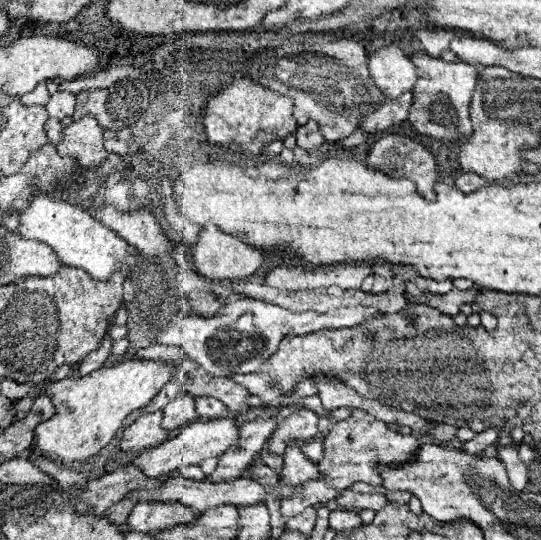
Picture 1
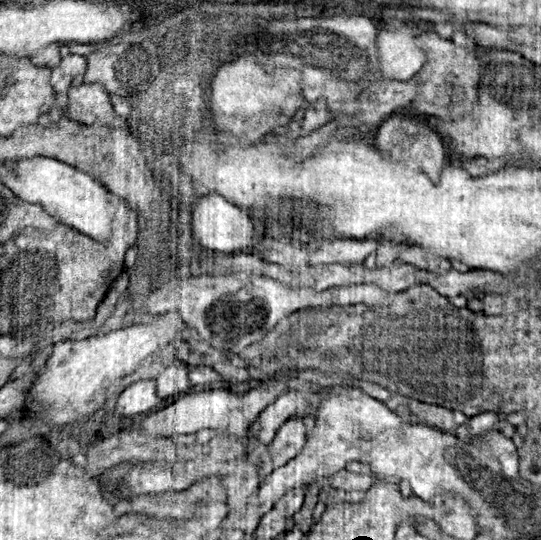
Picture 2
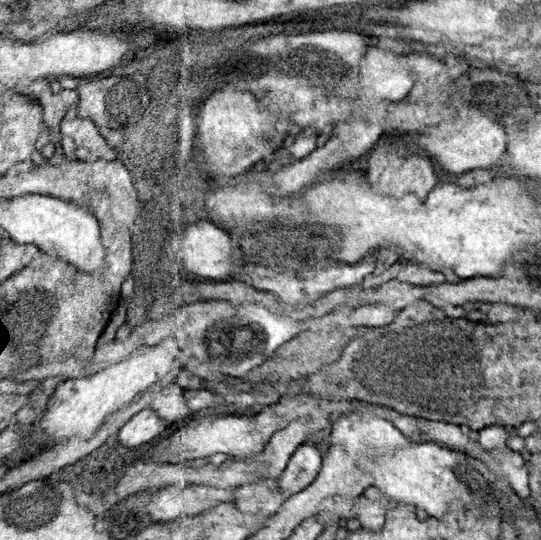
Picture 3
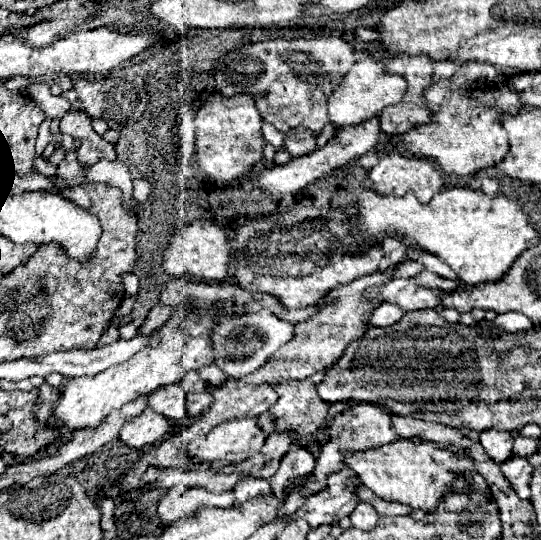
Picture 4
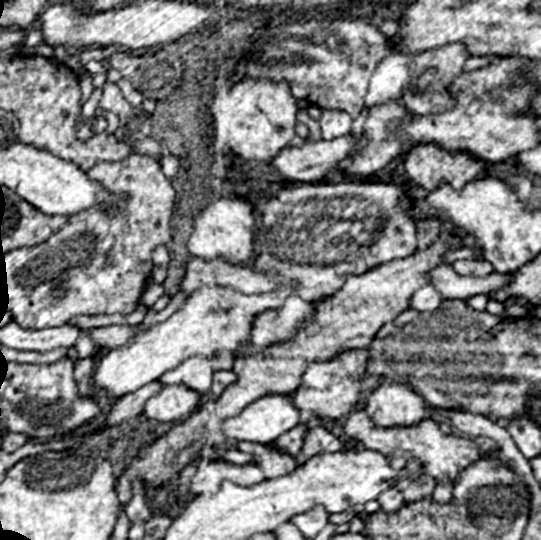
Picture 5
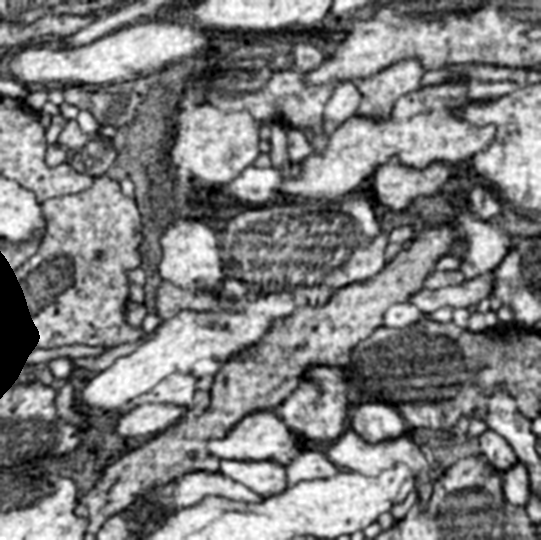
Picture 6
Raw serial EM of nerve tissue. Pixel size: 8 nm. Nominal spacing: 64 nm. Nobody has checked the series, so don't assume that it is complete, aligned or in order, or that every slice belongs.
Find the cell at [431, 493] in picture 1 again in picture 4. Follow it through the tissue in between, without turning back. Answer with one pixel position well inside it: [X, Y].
[416, 475]

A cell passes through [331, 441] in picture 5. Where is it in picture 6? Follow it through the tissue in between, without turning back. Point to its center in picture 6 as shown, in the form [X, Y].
[310, 466]

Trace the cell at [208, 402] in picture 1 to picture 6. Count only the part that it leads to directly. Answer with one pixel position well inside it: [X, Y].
[202, 400]

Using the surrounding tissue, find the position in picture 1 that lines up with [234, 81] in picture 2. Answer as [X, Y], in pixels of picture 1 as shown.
[224, 110]

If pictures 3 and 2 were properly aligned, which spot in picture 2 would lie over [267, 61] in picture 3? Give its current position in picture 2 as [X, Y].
[277, 39]

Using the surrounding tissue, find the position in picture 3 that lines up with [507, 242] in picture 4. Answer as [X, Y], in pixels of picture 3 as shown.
[499, 234]

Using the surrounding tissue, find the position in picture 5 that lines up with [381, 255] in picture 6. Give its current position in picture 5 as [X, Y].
[416, 238]

